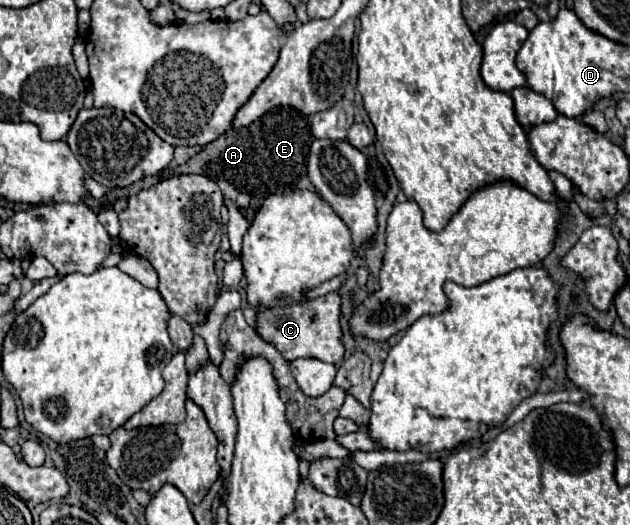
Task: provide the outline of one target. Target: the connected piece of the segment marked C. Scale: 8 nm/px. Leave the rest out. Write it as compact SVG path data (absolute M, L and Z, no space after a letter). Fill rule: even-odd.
M327 293L323 297L309 299L295 307L277 307L271 311L259 309L257 333L267 343L275 345L287 361L295 361L301 357L315 357L325 363L339 363L345 355L343 333L341 333L341 323L339 323L341 301L343 301L343 297L339 293ZM311 315L315 317L313 321L311 321Z

